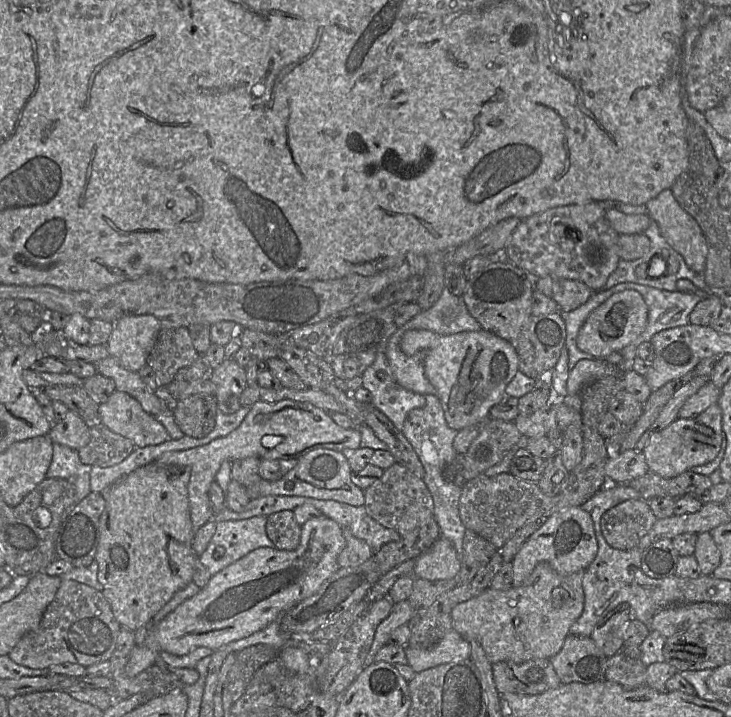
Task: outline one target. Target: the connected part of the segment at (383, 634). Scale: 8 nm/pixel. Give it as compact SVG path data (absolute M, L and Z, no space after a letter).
M407 599L394 604L388 617L378 625L375 631L373 643L363 663L363 668L376 662L376 654L384 645L388 644L391 633L402 625L408 625L414 613L415 609Z

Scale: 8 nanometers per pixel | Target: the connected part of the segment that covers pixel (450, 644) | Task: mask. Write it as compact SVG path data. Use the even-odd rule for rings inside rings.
M451 629L441 640L429 648L405 647L407 662L416 672L422 672L453 661L470 658L469 641Z

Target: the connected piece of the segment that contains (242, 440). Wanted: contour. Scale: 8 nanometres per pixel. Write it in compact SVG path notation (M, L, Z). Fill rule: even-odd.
M281 400L278 402L259 401L254 403L244 420L225 437L195 448L170 451L160 455L155 462L161 464L186 465L191 468L188 483L190 519L194 529L198 529L214 518L210 507L208 491L224 461L235 461L246 457L281 460L299 459L316 449L357 449L360 447L361 433L357 428L345 429L337 425L330 413L308 403Z

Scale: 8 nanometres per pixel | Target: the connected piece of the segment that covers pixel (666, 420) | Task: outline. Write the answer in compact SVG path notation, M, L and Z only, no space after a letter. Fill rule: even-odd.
M693 376L682 385L663 407L654 423L641 435L634 449L642 451L652 434L667 427L678 418L678 412L689 397L709 381L708 377Z

